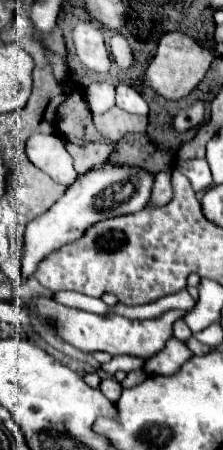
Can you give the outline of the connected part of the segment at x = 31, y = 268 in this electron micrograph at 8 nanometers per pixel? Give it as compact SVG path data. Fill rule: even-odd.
M102 162L90 172L78 176L78 180L46 214L38 216L28 224L22 274L32 276L36 272L36 264L46 254L54 252L58 246L78 240L84 234L84 230L94 222L142 210L150 198L152 182L154 182L154 174L148 174L148 170L138 166L114 164L114 162Z

